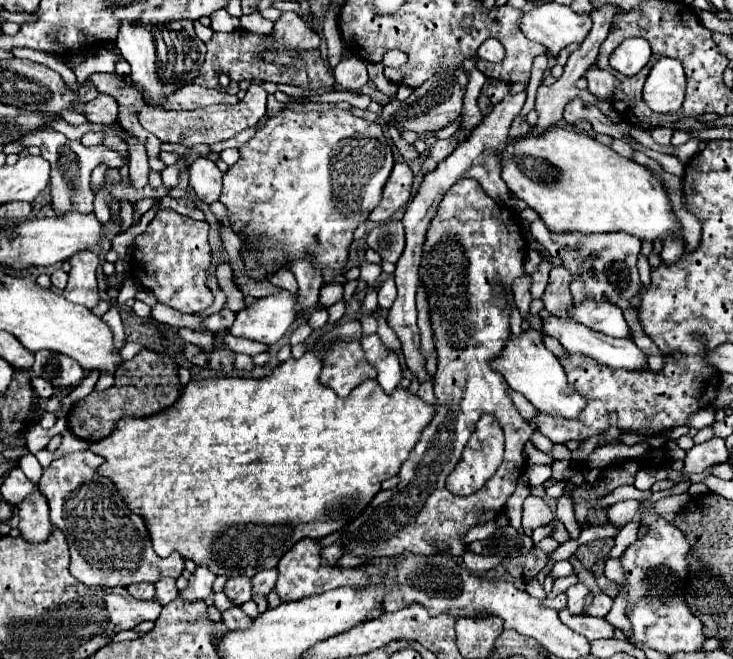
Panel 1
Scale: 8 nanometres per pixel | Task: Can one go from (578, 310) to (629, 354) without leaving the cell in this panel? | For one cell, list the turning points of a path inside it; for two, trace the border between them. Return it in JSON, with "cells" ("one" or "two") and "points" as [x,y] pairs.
{"cells":"two","points":[[570,318],[580,324],[584,324],[585,327],[591,328],[594,332],[599,332],[606,336],[613,336],[617,339],[631,338]]}

